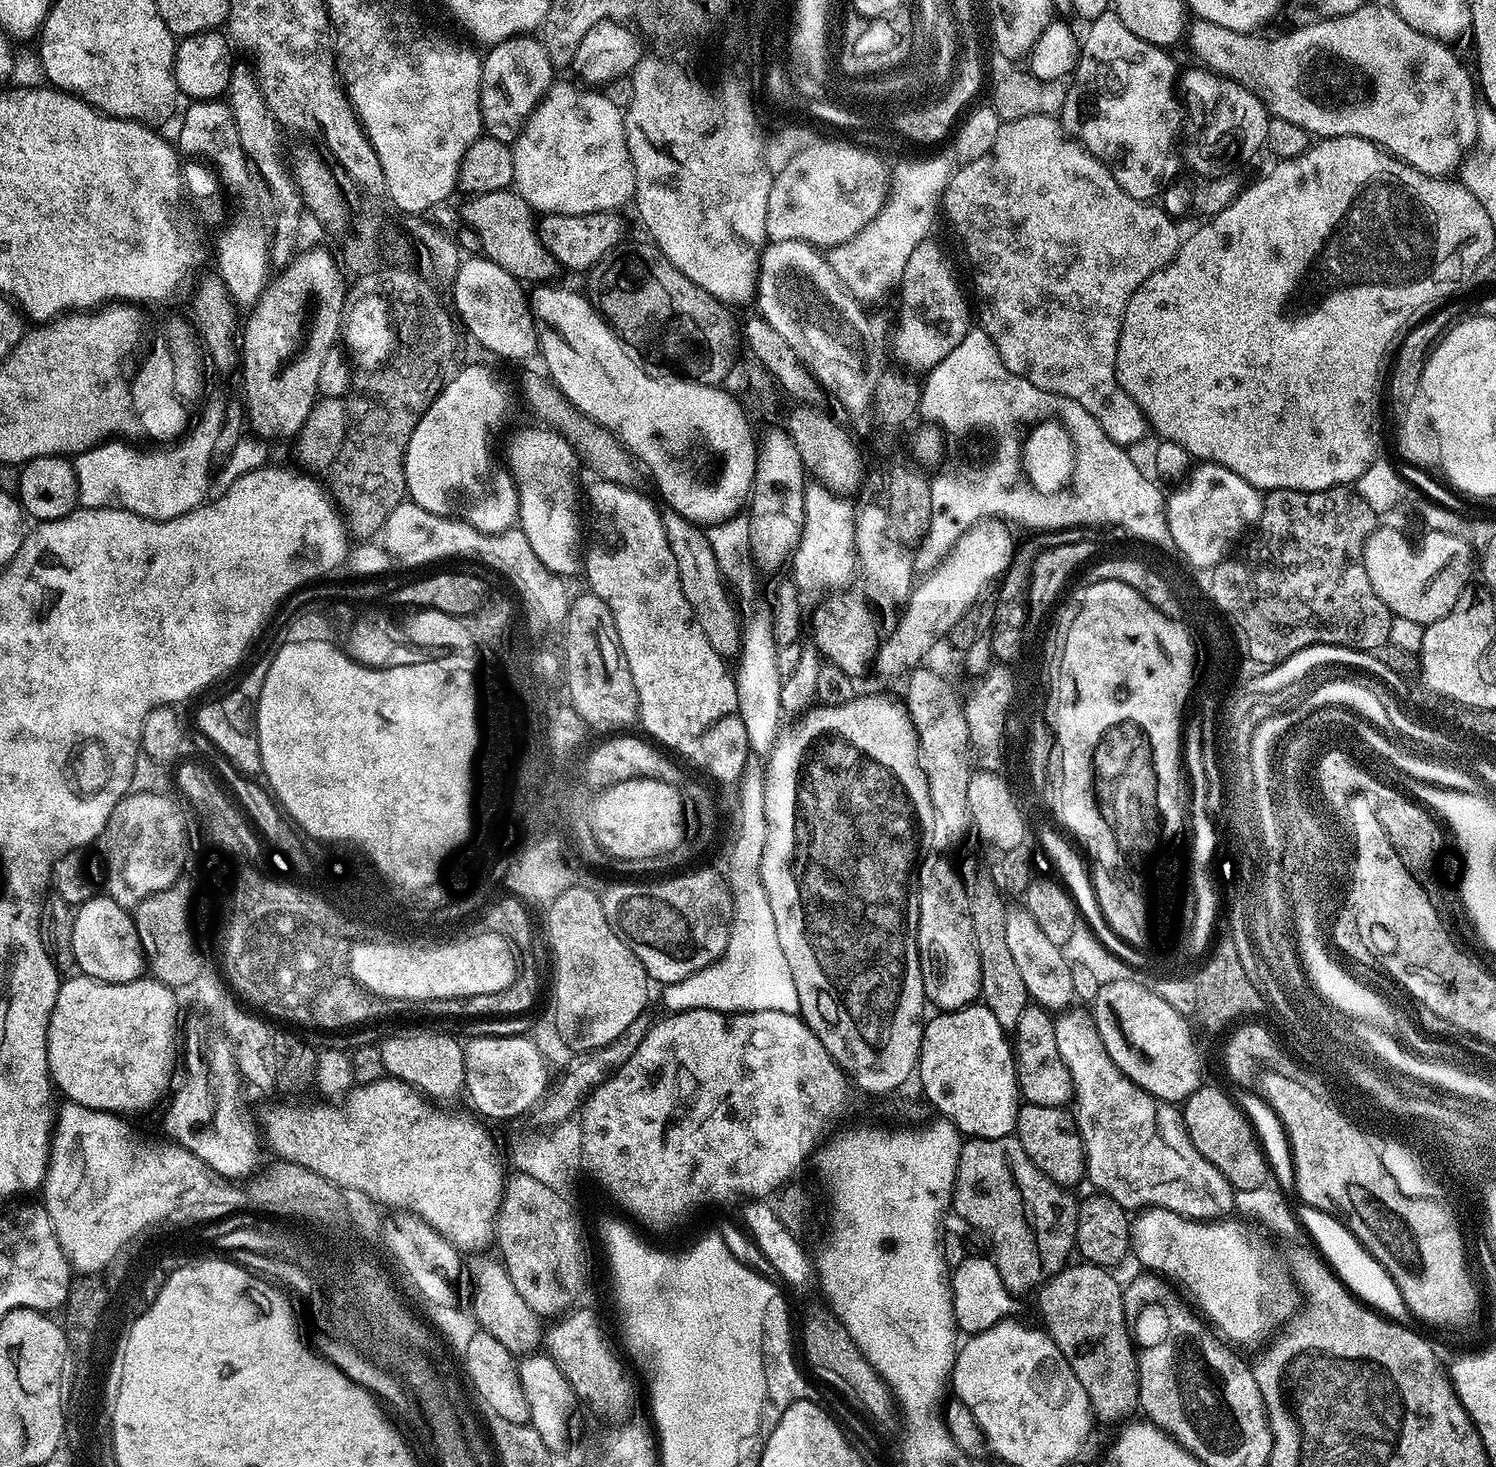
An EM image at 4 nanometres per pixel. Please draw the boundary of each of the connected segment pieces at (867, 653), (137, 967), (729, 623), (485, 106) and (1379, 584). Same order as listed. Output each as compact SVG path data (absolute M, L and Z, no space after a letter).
M848 590L829 591L825 595L829 596L813 610L810 640L829 665L844 671L851 678L858 678L863 674L864 667L873 663L882 636L876 633L876 620L872 617L869 601L859 591L844 591Z
M107 894L93 895L74 912L75 967L85 976L105 980L108 984L125 984L141 979L146 968L146 957L140 949L140 939L133 913L123 908Z
M675 514L664 516L664 529L674 554L674 562L678 562L682 594L686 594L686 602L690 602L692 614L698 626L702 626L702 634L706 634L710 646L714 646L714 654L721 656L725 662L735 661L743 646L742 617L736 609L737 601L730 595L730 588L719 572L718 561L705 531L685 516Z
M532 34L511 36L491 45L482 56L480 109L484 132L498 142L515 144L524 123L554 83L554 67L540 38Z
M1377 526L1364 547L1364 565L1374 594L1386 602L1393 616L1427 626L1438 622L1438 618L1446 618L1454 610L1454 602L1469 587L1472 548L1457 533L1428 530L1424 534L1417 544L1411 544L1398 529Z

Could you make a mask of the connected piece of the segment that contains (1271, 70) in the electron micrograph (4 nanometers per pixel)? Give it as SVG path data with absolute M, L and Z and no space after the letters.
M1366 2L1345 16L1291 30L1289 36L1280 36L1259 48L1253 35L1196 18L1187 31L1186 44L1188 40L1193 54L1209 73L1217 72L1232 80L1239 76L1252 80L1257 98L1275 119L1294 122L1294 126L1302 126L1313 137L1364 138L1414 170L1437 178L1451 177L1451 172L1465 163L1464 155L1477 147L1480 112L1476 108L1478 88L1473 73L1464 69L1463 62L1445 41L1406 26L1387 3Z

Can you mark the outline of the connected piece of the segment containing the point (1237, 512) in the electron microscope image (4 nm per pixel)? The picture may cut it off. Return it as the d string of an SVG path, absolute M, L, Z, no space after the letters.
M1200 462L1181 479L1180 485L1166 496L1164 514L1166 522L1170 526L1170 538L1172 548L1180 551L1190 563L1196 568L1211 570L1220 564L1229 555L1232 543L1243 534L1244 531L1251 529L1260 523L1260 515L1264 509L1264 496L1261 489L1250 486L1246 478L1238 478L1234 470L1226 470L1226 466L1221 464L1210 464Z

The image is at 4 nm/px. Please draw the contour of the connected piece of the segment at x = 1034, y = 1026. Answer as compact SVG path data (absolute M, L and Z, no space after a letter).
M1028 1003L1026 1010L1022 1010L1018 1017L1011 1046L1012 1056L1016 1060L1016 1085L1020 1087L1021 1097L1029 1104L1065 1107L1072 1100L1072 1079L1070 1070L1066 1070L1066 1062L1062 1062L1062 1054L1058 1054L1053 1013L1041 1004Z

